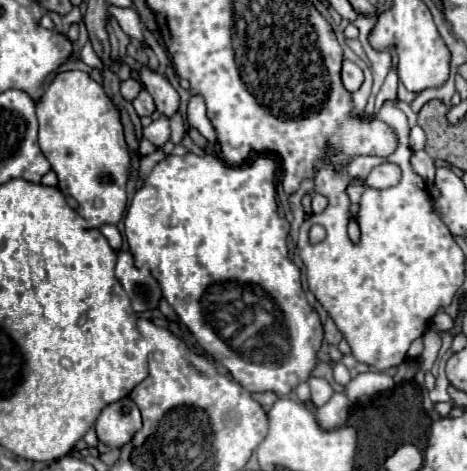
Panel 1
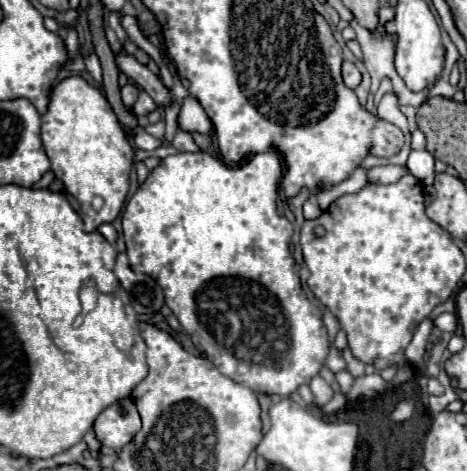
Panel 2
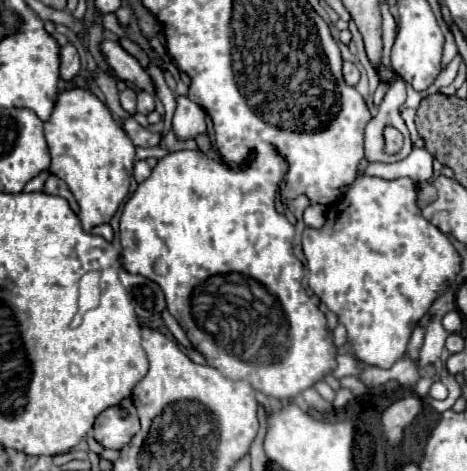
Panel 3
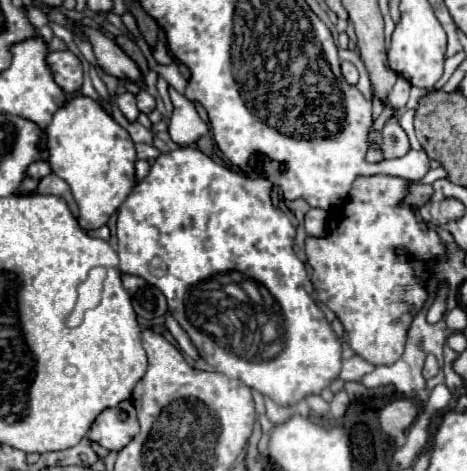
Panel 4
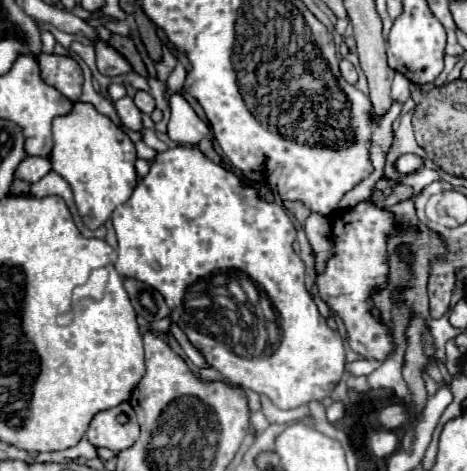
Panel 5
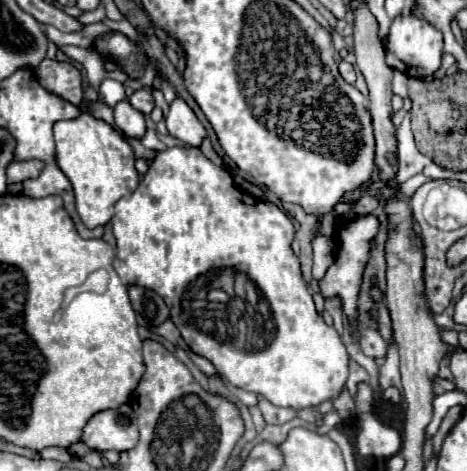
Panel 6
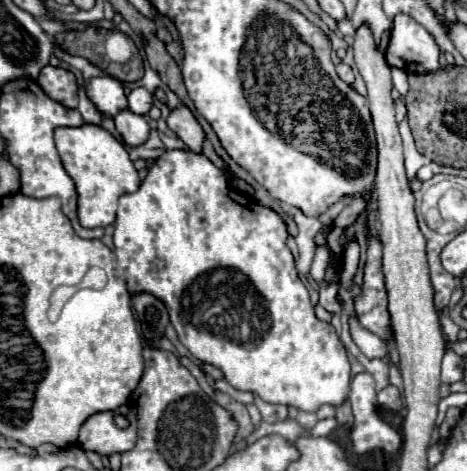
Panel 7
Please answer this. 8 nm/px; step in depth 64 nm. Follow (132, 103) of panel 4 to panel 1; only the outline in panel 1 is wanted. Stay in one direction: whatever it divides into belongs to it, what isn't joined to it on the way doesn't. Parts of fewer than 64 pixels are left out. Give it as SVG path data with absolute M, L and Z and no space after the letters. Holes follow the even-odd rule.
M128 78L128 80L122 82L122 86L120 86L120 92L122 92L122 96L124 96L128 102L132 102L132 100L138 96L140 90L142 90L142 86L140 86L138 80L134 80L134 78Z

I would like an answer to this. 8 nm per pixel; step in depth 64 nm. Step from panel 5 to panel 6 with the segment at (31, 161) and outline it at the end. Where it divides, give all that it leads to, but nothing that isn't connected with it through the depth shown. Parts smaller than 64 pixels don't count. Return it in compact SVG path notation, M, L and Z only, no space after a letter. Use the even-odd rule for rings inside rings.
M32 160L30 166L24 166L24 162L12 162L8 164L8 184L18 184L26 178L36 178L42 170L42 162Z

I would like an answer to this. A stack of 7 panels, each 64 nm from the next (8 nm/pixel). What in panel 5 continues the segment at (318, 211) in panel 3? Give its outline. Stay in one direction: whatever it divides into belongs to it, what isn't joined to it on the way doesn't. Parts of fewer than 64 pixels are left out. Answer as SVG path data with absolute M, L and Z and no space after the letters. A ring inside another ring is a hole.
M310 214L310 218L304 224L304 230L316 256L316 274L320 274L326 268L328 258L332 256L332 238L330 238L328 218L322 214Z

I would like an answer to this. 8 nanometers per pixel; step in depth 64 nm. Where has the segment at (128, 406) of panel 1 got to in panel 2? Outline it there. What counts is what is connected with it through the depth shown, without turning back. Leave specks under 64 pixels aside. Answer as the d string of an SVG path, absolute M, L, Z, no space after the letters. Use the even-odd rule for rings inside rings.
M124 398L108 406L94 422L94 432L100 444L120 450L140 430L140 416L132 398Z

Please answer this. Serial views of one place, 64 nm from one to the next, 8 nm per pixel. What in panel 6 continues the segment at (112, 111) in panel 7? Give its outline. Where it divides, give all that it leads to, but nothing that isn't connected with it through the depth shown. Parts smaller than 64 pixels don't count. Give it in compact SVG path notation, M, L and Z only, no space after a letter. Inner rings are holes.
M102 80L100 82L100 90L98 90L98 98L100 102L104 102L106 106L114 108L120 100L126 100L126 94L124 94L124 86L116 80Z

